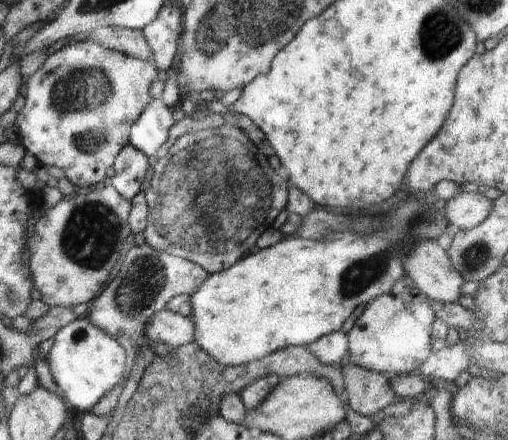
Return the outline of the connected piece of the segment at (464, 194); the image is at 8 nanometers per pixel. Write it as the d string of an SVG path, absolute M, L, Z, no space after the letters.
M460 190L443 205L444 217L453 231L468 230L481 225L491 213L492 201L479 192Z

